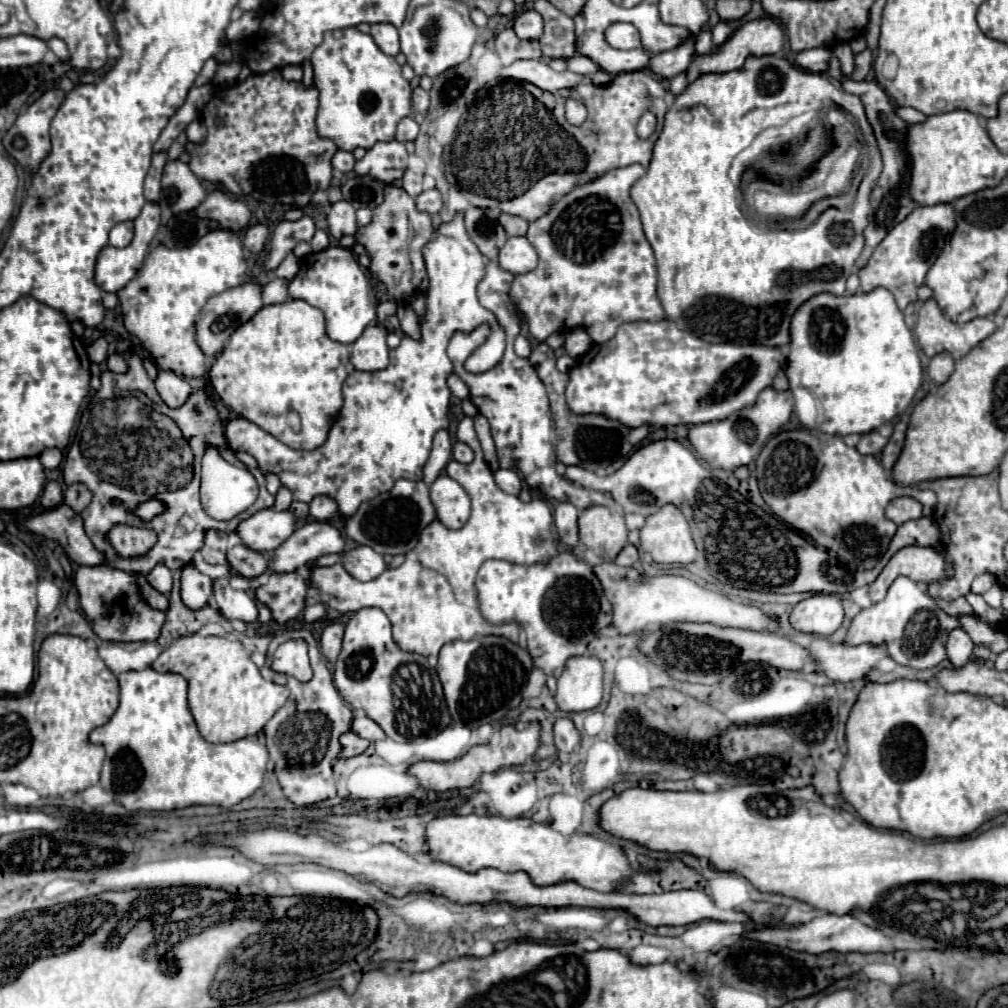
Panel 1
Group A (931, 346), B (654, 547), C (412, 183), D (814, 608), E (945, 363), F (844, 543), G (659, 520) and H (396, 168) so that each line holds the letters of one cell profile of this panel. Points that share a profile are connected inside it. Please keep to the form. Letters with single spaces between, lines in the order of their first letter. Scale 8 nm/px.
A
B G
C
D
E
F
H

